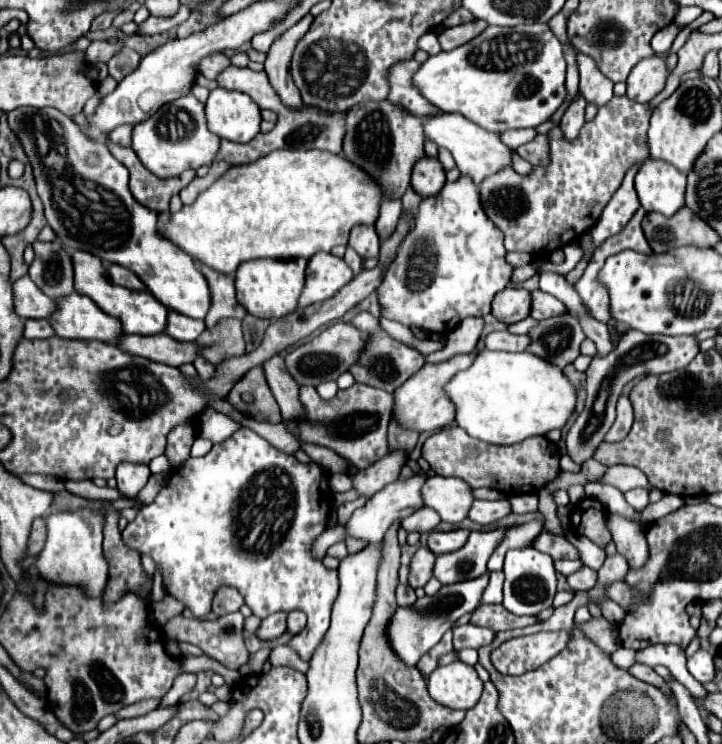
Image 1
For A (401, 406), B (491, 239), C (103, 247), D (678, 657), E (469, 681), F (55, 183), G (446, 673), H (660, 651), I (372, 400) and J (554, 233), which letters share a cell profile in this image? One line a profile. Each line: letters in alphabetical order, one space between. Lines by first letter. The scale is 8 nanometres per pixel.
A
B
C F
D H
E G
I
J

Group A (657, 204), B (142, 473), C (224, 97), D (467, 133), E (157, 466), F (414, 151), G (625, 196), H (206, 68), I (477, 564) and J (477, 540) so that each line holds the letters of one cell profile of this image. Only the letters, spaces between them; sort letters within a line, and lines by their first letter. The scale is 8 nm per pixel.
A
B
C
D
E
F
G
H
I J

